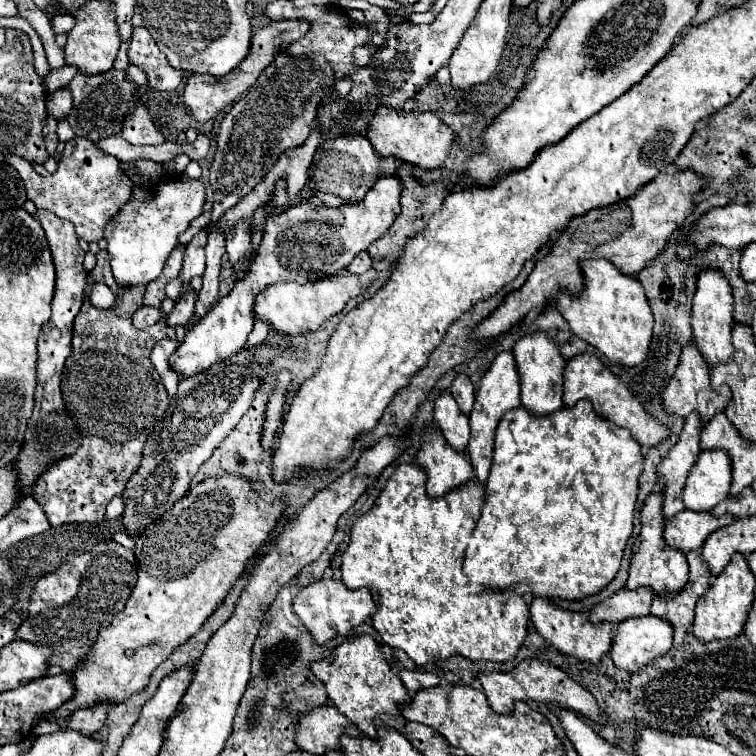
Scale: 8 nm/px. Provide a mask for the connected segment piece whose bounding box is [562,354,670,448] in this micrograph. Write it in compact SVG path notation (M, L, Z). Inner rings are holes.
M594 354L574 356L564 370L564 398L562 398L564 406L572 408L578 400L584 400L584 398L592 402L594 412L598 416L614 422L620 428L630 430L632 438L644 448L658 446L670 434L666 426L662 426L660 422L656 422L652 416L646 414L646 410L638 404L638 400L630 394L630 390Z

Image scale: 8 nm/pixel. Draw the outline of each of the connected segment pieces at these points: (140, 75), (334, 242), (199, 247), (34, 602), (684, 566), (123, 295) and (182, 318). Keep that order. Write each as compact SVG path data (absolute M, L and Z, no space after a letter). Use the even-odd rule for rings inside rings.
M130 66L128 70L126 70L126 76L128 76L128 80L132 80L134 84L136 84L136 88L138 88L138 92L142 94L142 90L144 90L144 86L148 84L148 80L146 80L146 74L138 68L138 66Z
M396 176L380 178L364 196L360 204L326 208L312 206L302 200L298 206L288 208L280 216L268 220L256 258L244 276L238 280L228 296L220 298L210 312L200 318L186 334L186 340L170 356L170 364L184 378L208 370L214 362L226 360L236 354L248 340L254 328L254 300L256 296L276 282L314 282L332 276L346 268L356 254L366 250L378 236L382 236L400 212L400 180Z
M202 228L202 230L190 240L190 244L186 246L184 268L182 268L180 276L178 276L178 278L182 280L184 290L188 290L192 278L204 274L204 246L206 246L206 240L208 240L208 230Z
M114 540L94 544L90 550L62 564L52 574L42 576L30 596L28 616L20 624L16 636L34 644L54 648L48 664L58 664L62 670L74 670L88 654L98 632L124 608L132 588L136 586L136 556L132 550Z
M652 492L648 496L640 516L642 516L642 530L632 546L632 560L630 560L630 574L628 574L626 588L628 590L650 588L656 596L674 596L688 582L688 562L680 550L668 548L662 538L664 514L662 514L662 494L660 492Z
M106 250L98 252L98 262L88 274L86 296L92 292L92 284L104 282L116 292L116 306L108 310L92 308L86 298L76 320L72 354L64 364L62 372L62 398L66 410L74 418L82 442L76 454L56 460L40 480L32 494L48 516L52 526L70 522L100 522L112 496L124 490L132 472L140 466L144 440L160 416L164 416L170 398L164 384L152 368L150 352L154 344L166 338L166 324L156 324L148 330L136 330L132 314L142 306L144 286L120 288L110 270L110 256Z
M186 292L182 294L182 298L176 302L174 310L168 314L166 322L170 328L178 328L178 326L186 326L192 320L194 314L194 302L196 302L196 292Z

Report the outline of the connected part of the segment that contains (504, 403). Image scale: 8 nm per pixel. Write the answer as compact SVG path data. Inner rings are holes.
M502 352L494 358L490 370L484 374L484 378L480 382L480 388L476 392L474 410L470 414L472 434L470 434L470 442L468 442L468 458L472 462L472 468L476 472L476 480L480 484L486 484L486 478L488 478L488 472L490 472L496 426L502 420L502 416L516 406L520 406L520 380L518 380L514 356L512 356L512 352Z

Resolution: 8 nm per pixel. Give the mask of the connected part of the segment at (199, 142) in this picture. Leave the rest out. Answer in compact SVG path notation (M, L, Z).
M198 134L198 138L192 144L184 144L182 154L188 154L192 160L204 160L208 156L208 148L210 148L210 140L204 134Z

